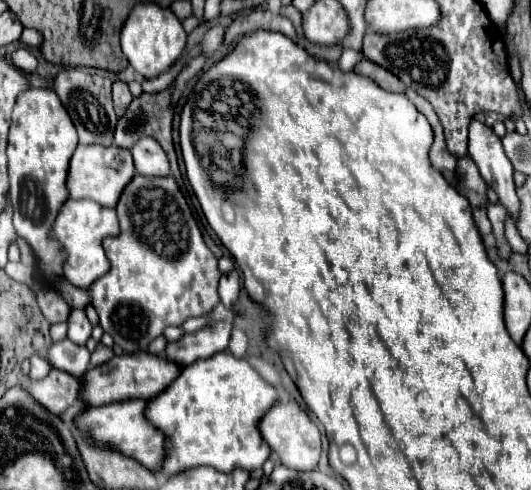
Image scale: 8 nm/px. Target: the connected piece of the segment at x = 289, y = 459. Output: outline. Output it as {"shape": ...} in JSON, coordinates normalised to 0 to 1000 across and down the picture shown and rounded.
{"shape":[[[520,816],[520,824],[493,849],[490,886],[527,935],[527,943],[550,959],[591,959],[603,935],[603,910],[606,910],[606,886],[595,869],[595,861],[569,837],[569,829],[557,816]]]}

